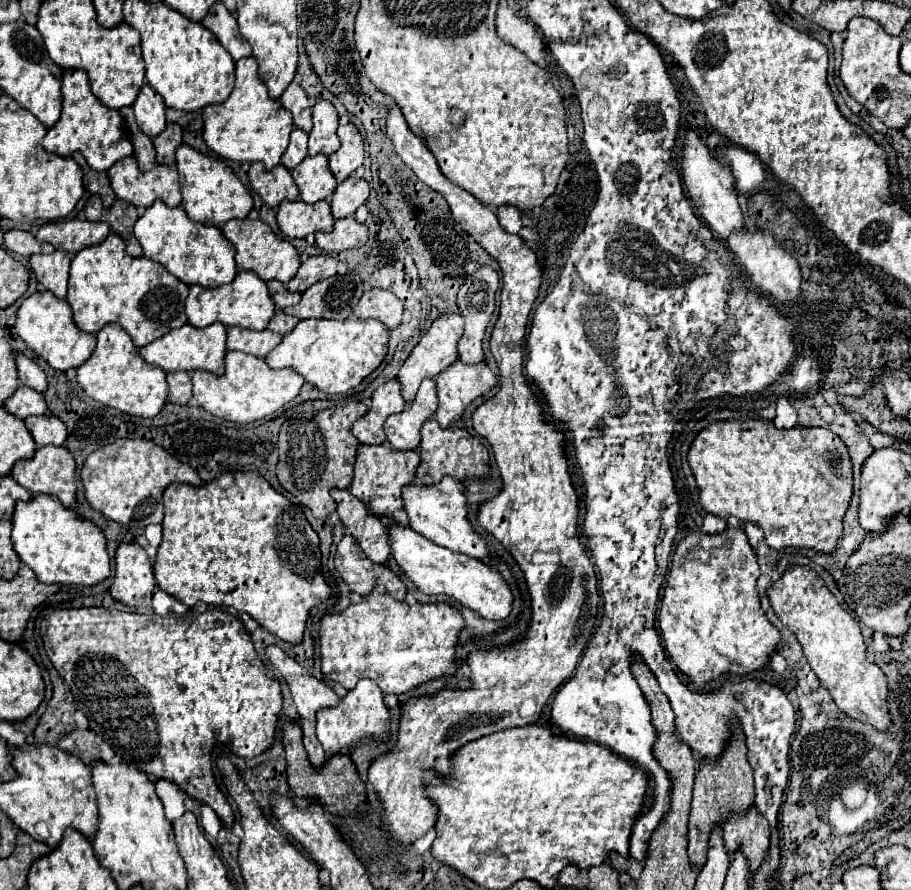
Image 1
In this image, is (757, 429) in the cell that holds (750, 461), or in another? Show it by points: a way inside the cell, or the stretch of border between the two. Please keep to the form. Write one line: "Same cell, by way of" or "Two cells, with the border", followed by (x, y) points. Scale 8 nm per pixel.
Same cell, by way of (748, 443)

